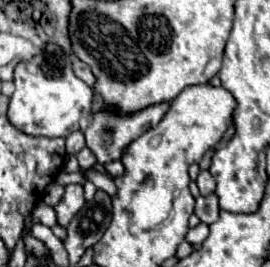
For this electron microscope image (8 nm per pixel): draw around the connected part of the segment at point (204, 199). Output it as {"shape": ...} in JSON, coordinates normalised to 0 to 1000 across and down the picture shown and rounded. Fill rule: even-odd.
{"shape":[[[774,727],[774,734],[737,734],[730,742],[730,764],[722,764],[722,801],[737,809],[737,824],[767,846],[781,846],[804,816],[811,816],[811,742],[804,727]]]}

